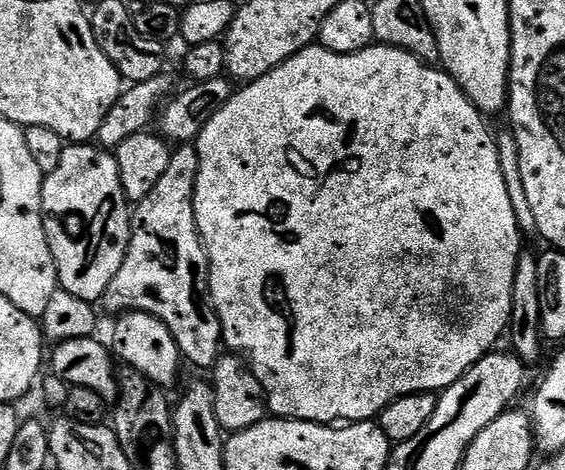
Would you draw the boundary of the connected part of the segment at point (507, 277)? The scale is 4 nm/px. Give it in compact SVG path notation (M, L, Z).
M319 45L303 47L294 57L290 57L270 73L245 82L241 87L244 88L241 91L239 88L233 93L230 101L226 101L226 105L222 105L222 109L218 109L214 117L210 117L206 129L202 129L202 133L194 140L200 164L192 208L196 218L196 228L208 254L207 294L210 296L213 309L216 310L216 316L220 319L223 346L229 352L246 357L246 362L251 367L254 377L258 377L266 393L269 412L281 419L304 419L307 423L325 425L362 423L375 420L380 412L386 410L396 399L407 395L417 395L423 391L439 393L445 391L450 385L454 385L454 381L462 378L479 359L483 359L495 348L492 346L503 335L505 338L512 321L514 273L522 254L520 226L514 217L514 205L510 205L510 193L506 193L506 181L502 181L502 165L496 148L496 135L484 124L485 116L470 102L466 93L454 82L447 71L439 66L429 65L423 59L414 57L402 49L383 45L373 45L356 51L352 55L339 55Z

